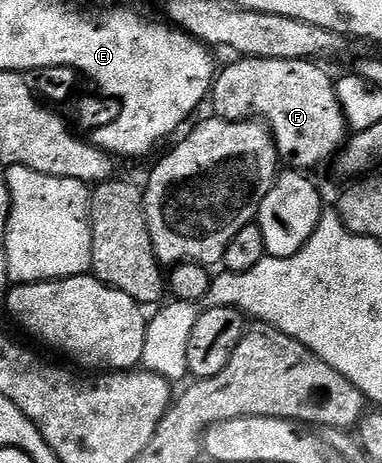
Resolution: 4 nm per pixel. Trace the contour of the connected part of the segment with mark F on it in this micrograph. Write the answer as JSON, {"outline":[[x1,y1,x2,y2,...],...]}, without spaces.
{"outline":[[237,57,233,62,226,67,225,70,218,72,213,78,213,87,211,90,211,105,213,101,213,109,218,118,223,121,251,121,258,120,262,122,269,134,273,136,273,141,277,145,277,156,282,166,288,167,293,171,313,171,309,169,317,169,320,165,325,165,334,160,337,154,341,152,342,145,347,140,347,126,345,116,341,111,341,104,337,99,337,87,334,78,328,77,323,70,320,69,320,64,311,61,296,61,295,59,255,59,254,57]]}

